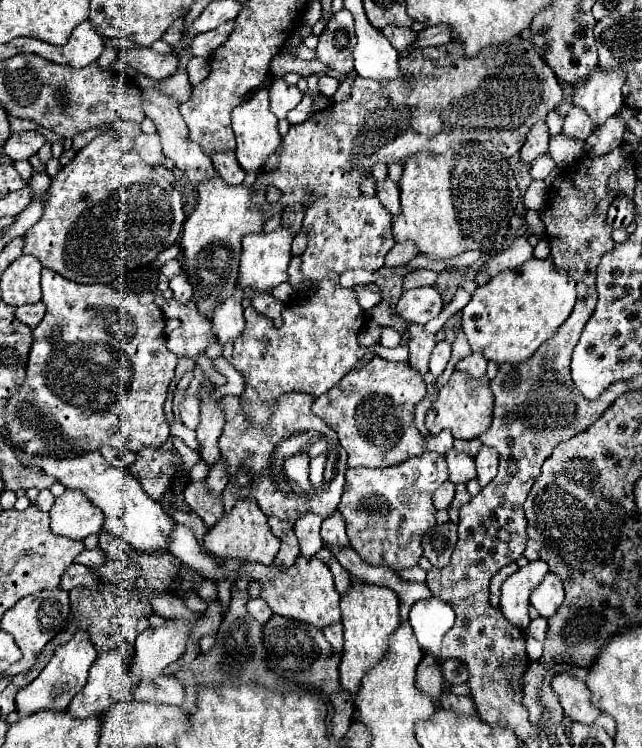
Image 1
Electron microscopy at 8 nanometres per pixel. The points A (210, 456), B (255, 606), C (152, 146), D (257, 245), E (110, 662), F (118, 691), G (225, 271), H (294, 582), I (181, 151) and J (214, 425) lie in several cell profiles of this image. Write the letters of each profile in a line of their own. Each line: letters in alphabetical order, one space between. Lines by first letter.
A J
B
C
D
E F
G
H
I

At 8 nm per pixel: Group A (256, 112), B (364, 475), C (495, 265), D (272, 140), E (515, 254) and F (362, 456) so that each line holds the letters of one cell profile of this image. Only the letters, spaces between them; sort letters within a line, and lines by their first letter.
A D
B
C E
F

